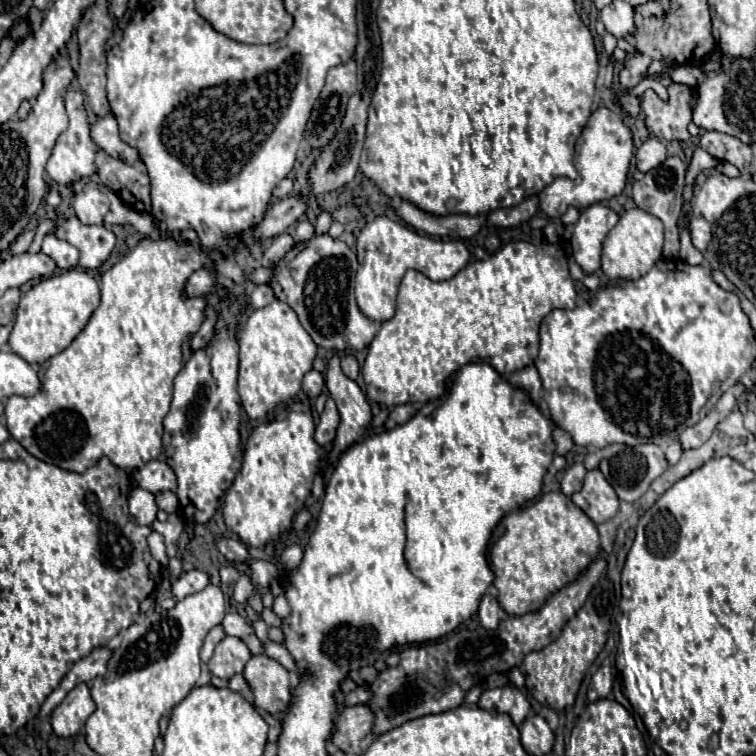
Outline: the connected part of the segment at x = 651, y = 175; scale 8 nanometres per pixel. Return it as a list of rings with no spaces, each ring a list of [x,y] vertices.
[[[667,157],[661,165],[653,167],[645,173],[641,181],[633,183],[633,201],[639,209],[659,217],[665,225],[665,245],[663,255],[675,259],[679,255],[679,231],[677,231],[677,215],[683,203],[683,189],[685,189],[685,163],[679,157]]]

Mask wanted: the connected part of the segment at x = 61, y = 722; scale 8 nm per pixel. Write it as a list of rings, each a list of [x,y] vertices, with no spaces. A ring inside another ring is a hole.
[[[81,683],[67,693],[61,705],[57,705],[51,713],[51,727],[59,737],[73,737],[83,727],[89,715],[93,713],[93,699],[89,693],[89,685]]]

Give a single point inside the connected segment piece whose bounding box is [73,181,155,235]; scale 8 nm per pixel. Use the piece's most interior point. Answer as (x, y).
(94, 207)

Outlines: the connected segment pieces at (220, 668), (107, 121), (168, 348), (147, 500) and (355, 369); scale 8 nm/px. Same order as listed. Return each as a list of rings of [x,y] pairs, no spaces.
[[[225,637],[217,647],[207,663],[209,671],[223,681],[229,681],[233,675],[243,673],[245,663],[251,659],[247,645],[239,637]]]
[[[113,115],[99,117],[91,125],[91,139],[95,141],[95,145],[99,145],[111,157],[117,157],[117,159],[121,159],[125,163],[131,163],[131,165],[137,165],[139,163],[137,161],[137,157],[139,157],[137,151],[119,139],[117,121],[115,121]]]
[[[141,239],[137,243],[137,247],[127,253],[117,265],[113,265],[109,271],[103,273],[101,277],[101,305],[97,307],[97,311],[91,315],[89,323],[85,325],[85,329],[75,337],[75,341],[61,351],[59,355],[49,359],[49,367],[47,363],[41,365],[41,389],[33,395],[33,397],[9,397],[7,405],[5,405],[5,415],[7,415],[7,429],[13,435],[15,441],[19,441],[33,457],[57,465],[61,469],[73,471],[73,473],[83,473],[85,469],[89,469],[91,465],[95,465],[101,457],[109,457],[113,465],[123,467],[123,469],[137,469],[143,467],[147,461],[157,459],[157,455],[161,453],[161,437],[163,437],[163,419],[169,413],[169,403],[171,403],[171,389],[173,389],[173,379],[175,375],[181,371],[183,367],[183,351],[181,345],[199,331],[203,319],[205,319],[205,311],[207,311],[207,299],[205,297],[189,297],[185,295],[185,283],[189,279],[189,275],[193,275],[193,271],[199,269],[213,269],[213,261],[193,243],[179,243],[175,239]]]
[[[136,487],[129,493],[127,501],[130,515],[139,525],[153,525],[159,511],[153,493]]]
[[[343,355],[341,357],[341,369],[349,379],[357,379],[359,377],[359,365],[357,365],[357,359],[353,355]]]

